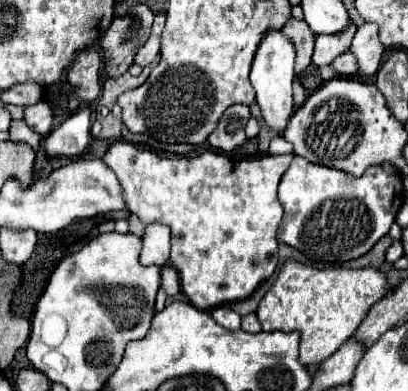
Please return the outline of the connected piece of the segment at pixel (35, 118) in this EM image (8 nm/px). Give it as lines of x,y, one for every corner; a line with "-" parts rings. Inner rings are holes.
40,101
36,105
24,107
24,121
36,133
48,135
50,129
52,129
52,111
50,111
50,105
44,103
44,101

